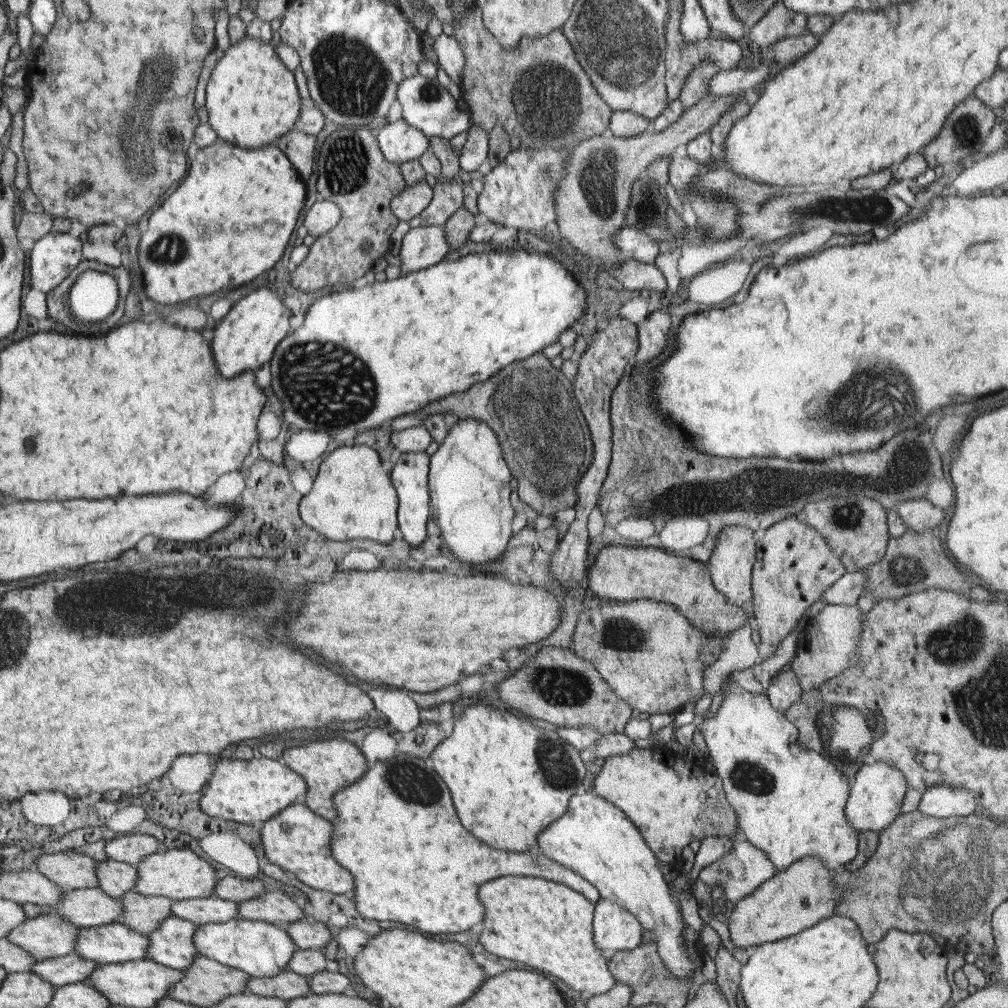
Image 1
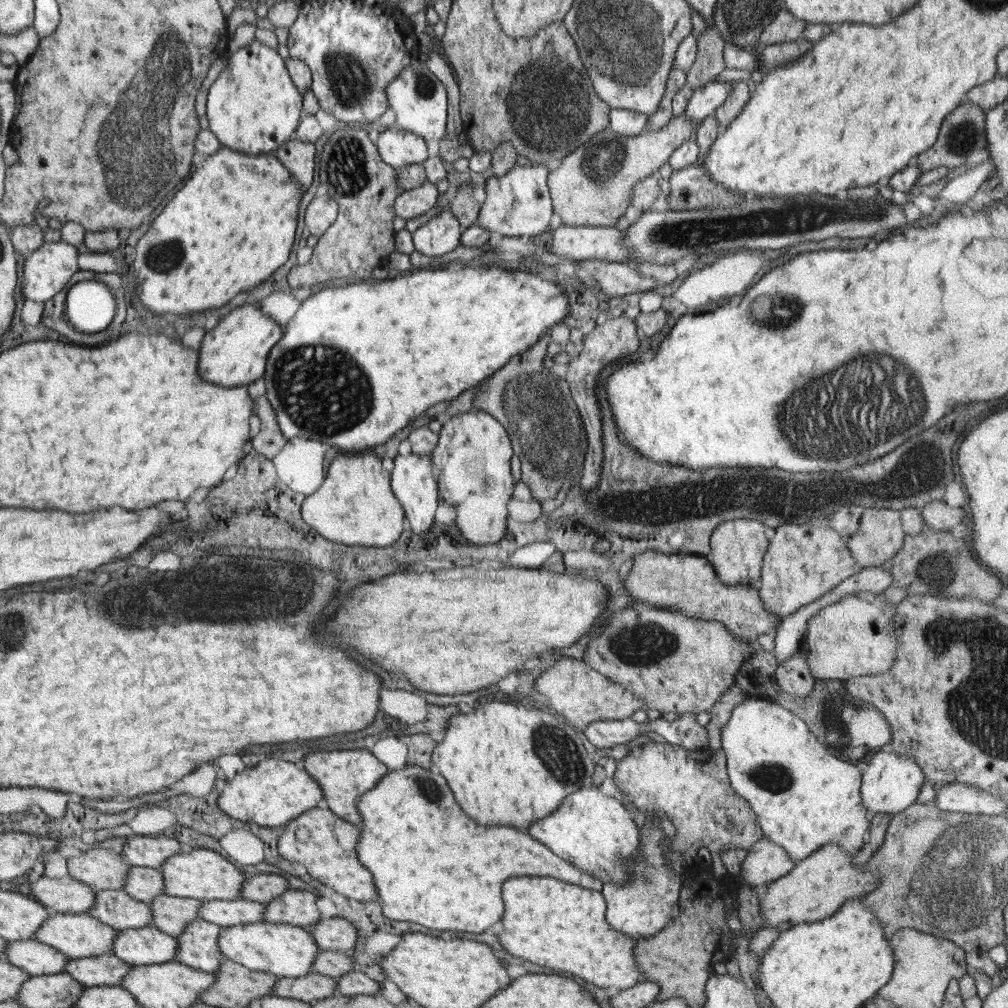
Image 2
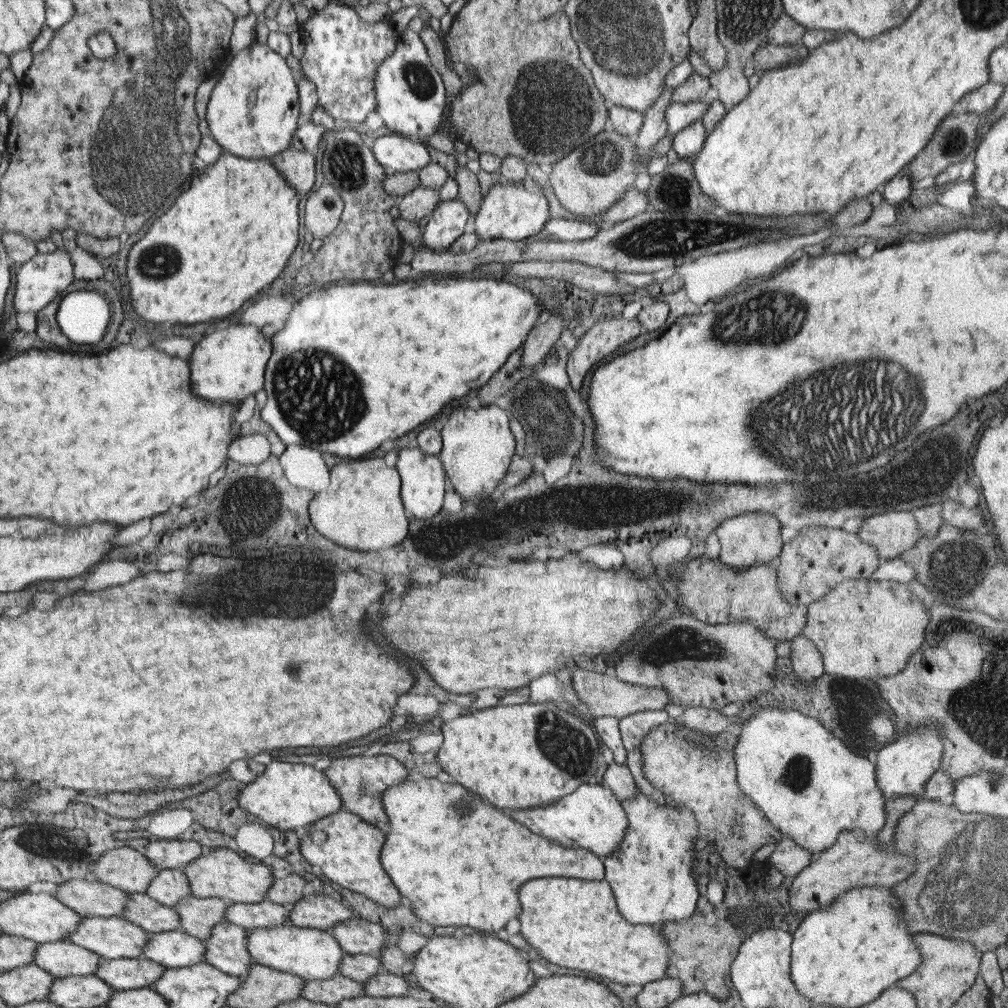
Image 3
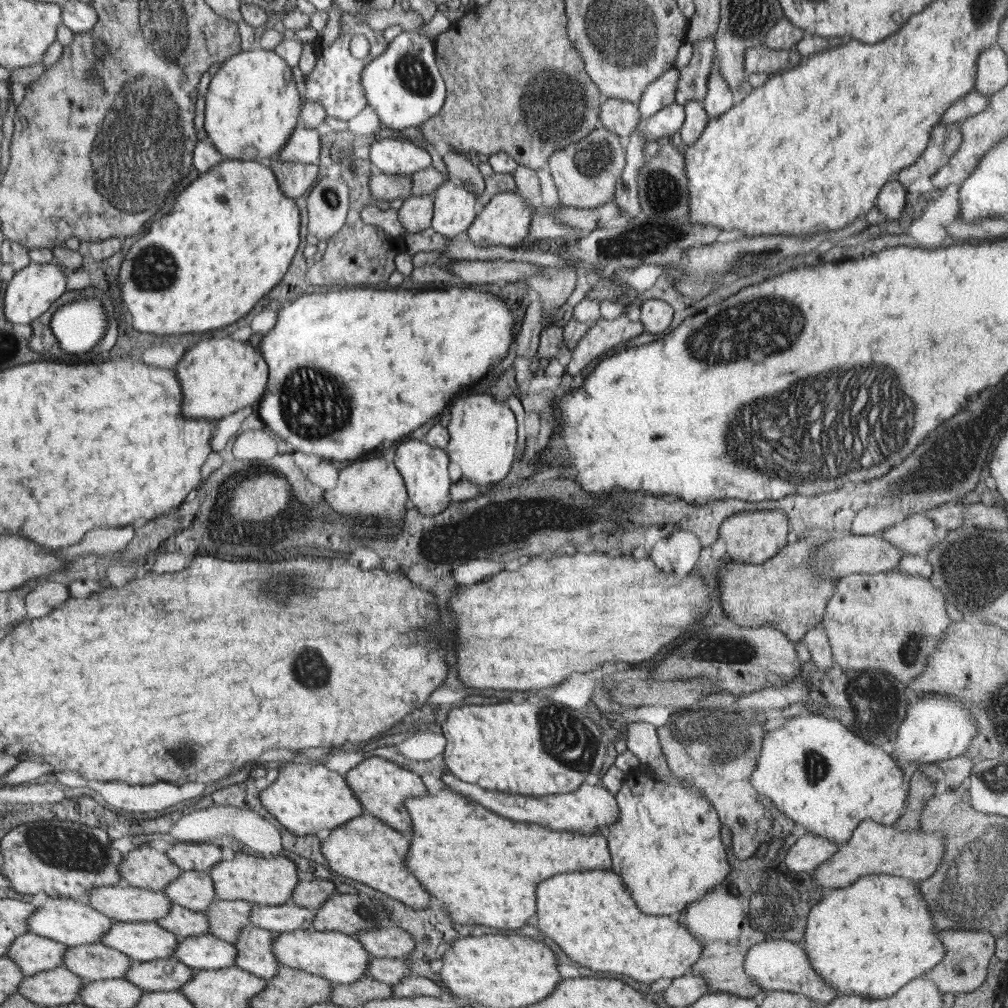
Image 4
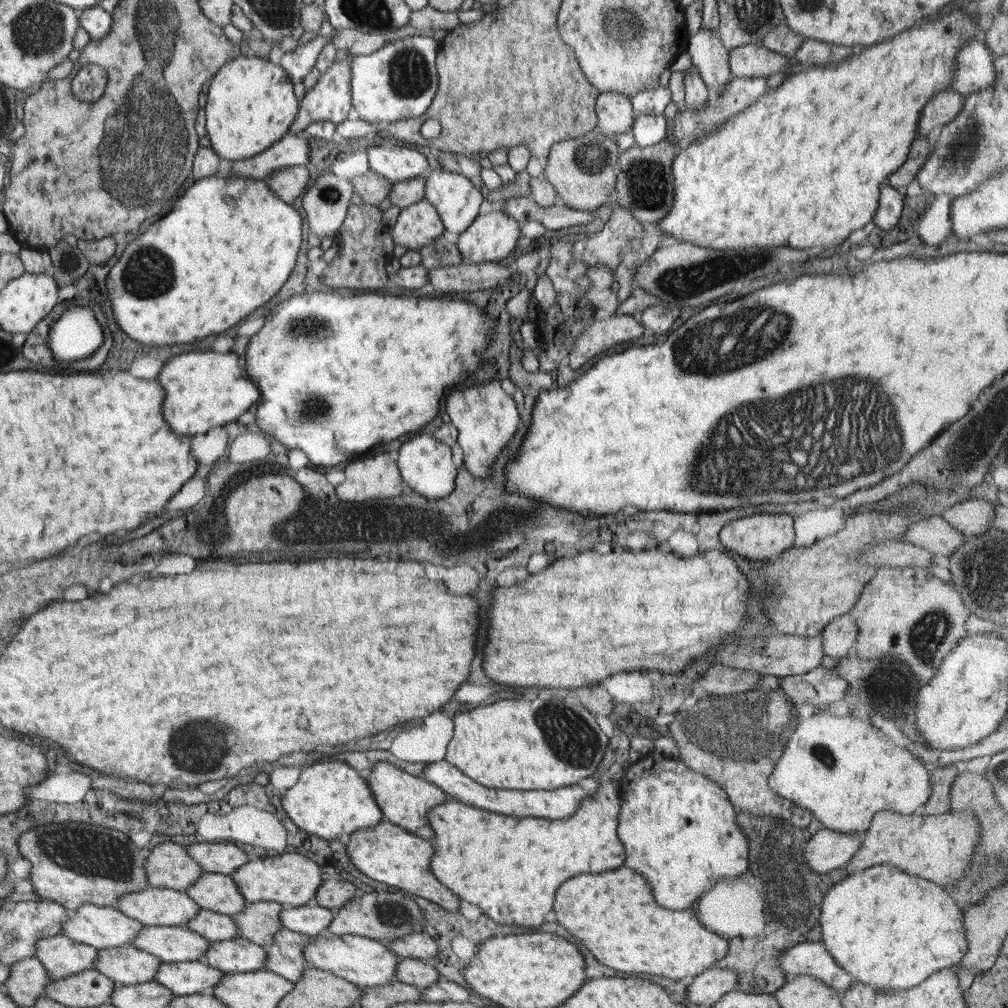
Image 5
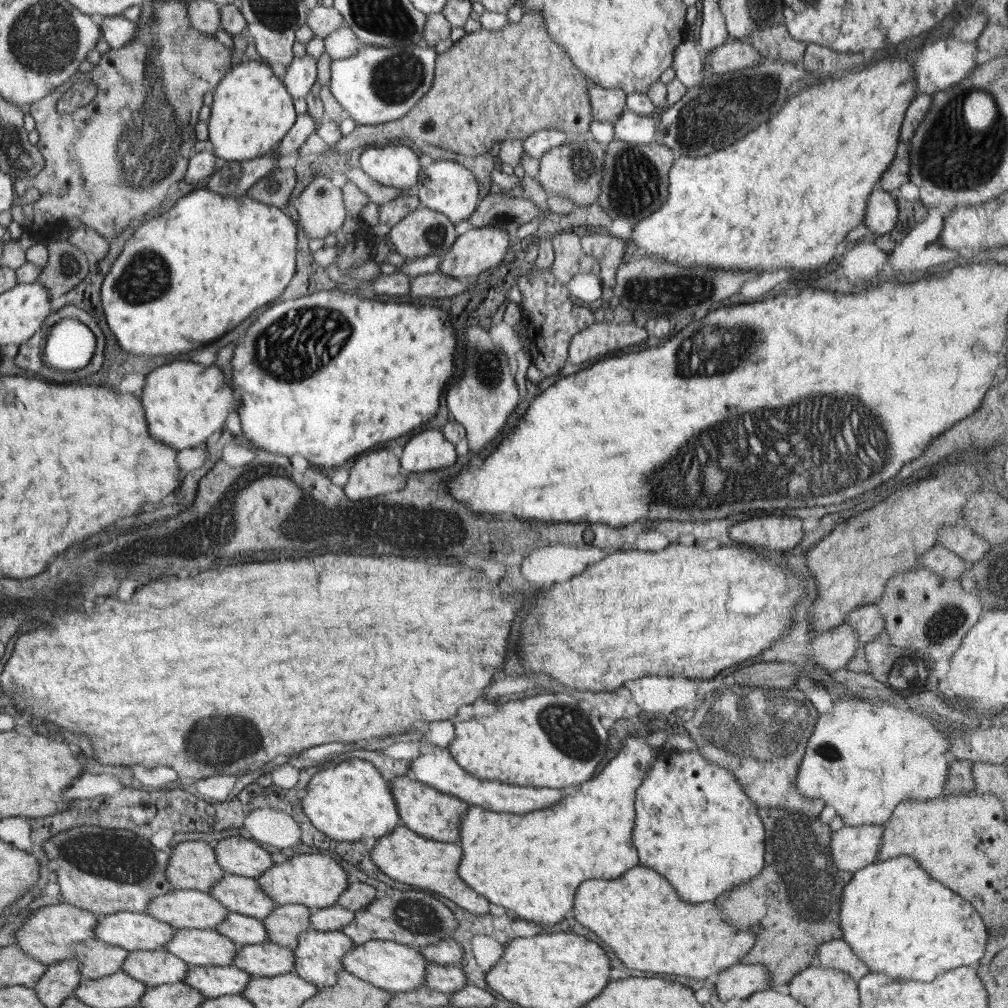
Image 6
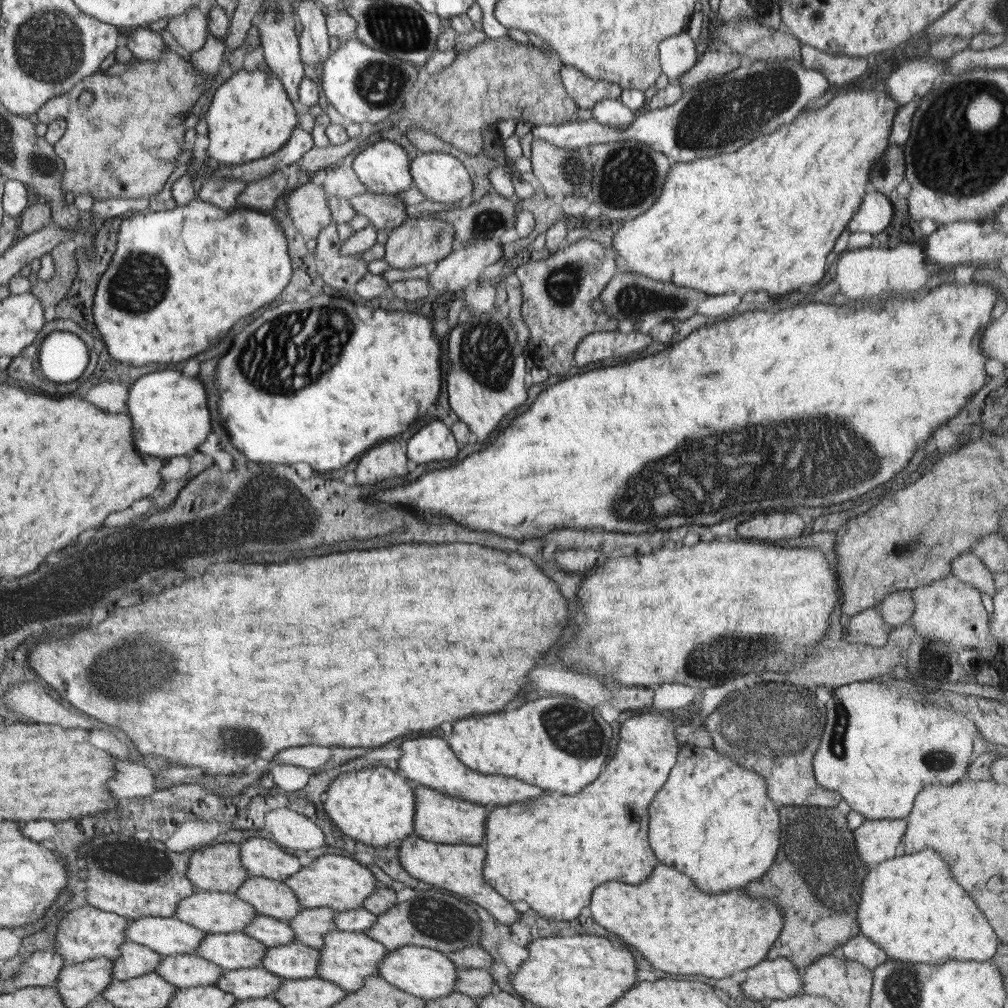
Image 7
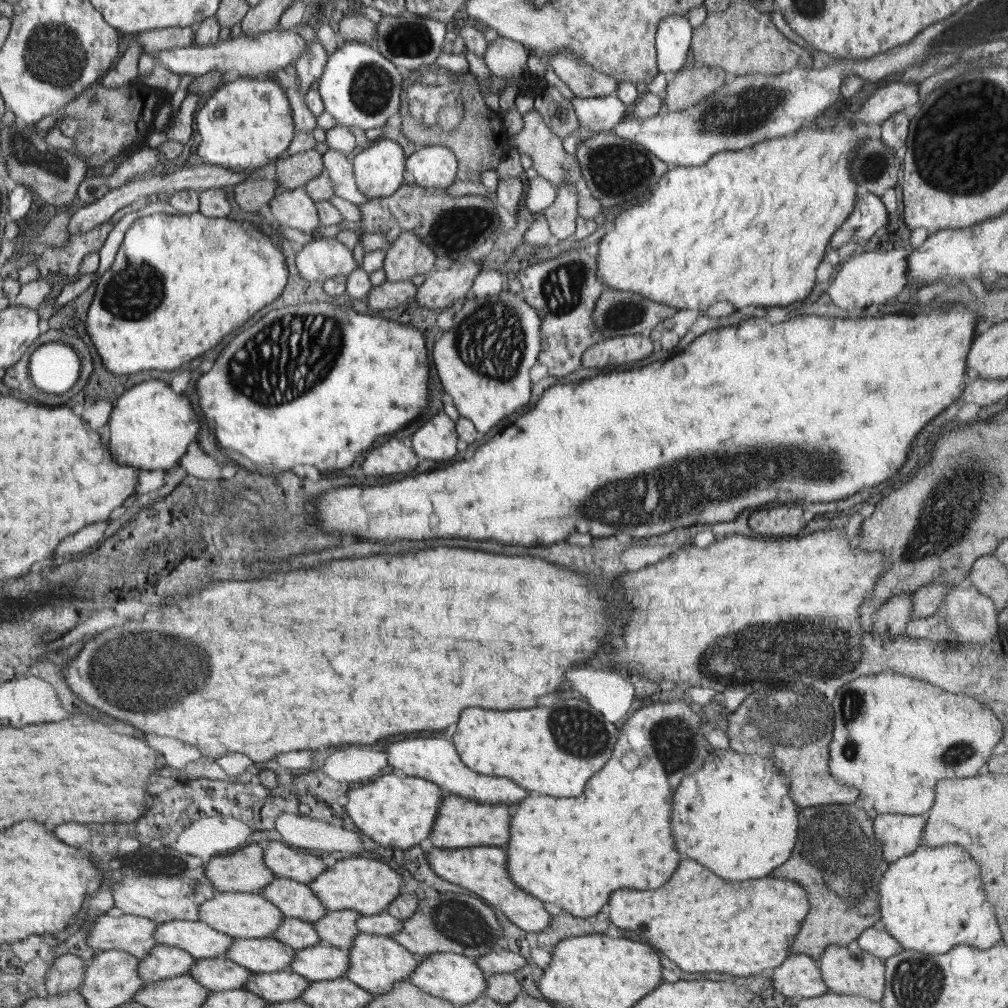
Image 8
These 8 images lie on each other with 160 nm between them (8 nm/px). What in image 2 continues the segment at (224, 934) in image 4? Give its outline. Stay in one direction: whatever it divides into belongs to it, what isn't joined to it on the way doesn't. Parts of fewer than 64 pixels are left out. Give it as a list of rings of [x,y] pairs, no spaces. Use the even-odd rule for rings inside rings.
[[[162,894],[150,902],[150,906],[153,908],[151,926],[176,937],[185,931],[187,924],[197,919],[203,900]]]

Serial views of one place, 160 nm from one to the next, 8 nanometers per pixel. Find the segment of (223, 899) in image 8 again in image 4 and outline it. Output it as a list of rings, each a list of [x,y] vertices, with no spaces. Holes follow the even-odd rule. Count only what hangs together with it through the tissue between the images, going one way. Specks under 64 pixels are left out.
[[[123,884],[100,886],[91,890],[86,903],[120,922],[146,922],[165,918],[173,906],[164,891],[151,891]]]

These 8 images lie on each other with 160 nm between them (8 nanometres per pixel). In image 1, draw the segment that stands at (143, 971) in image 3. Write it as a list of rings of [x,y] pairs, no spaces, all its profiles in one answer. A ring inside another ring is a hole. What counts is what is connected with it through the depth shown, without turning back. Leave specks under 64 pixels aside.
[[[70,954],[62,957],[50,958],[36,962],[30,968],[30,973],[44,978],[52,986],[62,987],[65,985],[84,983],[98,967],[99,962],[84,960],[78,954]]]

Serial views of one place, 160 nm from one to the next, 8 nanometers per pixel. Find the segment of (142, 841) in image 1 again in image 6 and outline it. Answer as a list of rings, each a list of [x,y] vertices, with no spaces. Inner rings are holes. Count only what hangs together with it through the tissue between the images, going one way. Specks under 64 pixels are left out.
[[[241,835],[225,838],[215,846],[217,860],[226,874],[258,878],[275,865],[259,843]]]

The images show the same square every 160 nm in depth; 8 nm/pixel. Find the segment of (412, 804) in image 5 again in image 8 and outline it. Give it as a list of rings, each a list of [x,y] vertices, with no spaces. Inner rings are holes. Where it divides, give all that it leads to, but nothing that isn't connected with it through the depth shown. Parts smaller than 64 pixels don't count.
[[[443,795],[439,815],[435,820],[429,838],[434,847],[470,848],[470,847],[505,847],[510,840],[510,803],[480,803],[474,799],[458,795]]]

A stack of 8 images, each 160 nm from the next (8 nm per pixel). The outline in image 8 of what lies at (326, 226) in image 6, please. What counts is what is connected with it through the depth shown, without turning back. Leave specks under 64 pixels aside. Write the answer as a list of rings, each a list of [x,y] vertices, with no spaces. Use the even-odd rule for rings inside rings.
[[[305,187],[294,190],[281,190],[269,202],[277,222],[284,226],[312,233],[319,225],[315,200],[310,198]]]

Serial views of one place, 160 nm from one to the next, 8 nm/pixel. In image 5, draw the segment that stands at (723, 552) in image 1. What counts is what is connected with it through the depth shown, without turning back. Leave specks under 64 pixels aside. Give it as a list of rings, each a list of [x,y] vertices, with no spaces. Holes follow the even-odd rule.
[[[758,513],[754,516],[732,520],[725,524],[719,536],[726,550],[737,552],[740,556],[751,559],[753,562],[769,558],[772,554],[783,553],[792,546],[795,538],[792,515],[774,513]]]

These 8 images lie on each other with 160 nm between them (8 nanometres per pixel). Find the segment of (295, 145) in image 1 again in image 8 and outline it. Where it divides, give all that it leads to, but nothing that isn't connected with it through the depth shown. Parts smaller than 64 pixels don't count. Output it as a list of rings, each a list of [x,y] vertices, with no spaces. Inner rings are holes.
[[[261,179],[254,182],[244,182],[233,186],[235,201],[242,211],[259,211],[260,207],[269,202],[279,192],[277,180]]]

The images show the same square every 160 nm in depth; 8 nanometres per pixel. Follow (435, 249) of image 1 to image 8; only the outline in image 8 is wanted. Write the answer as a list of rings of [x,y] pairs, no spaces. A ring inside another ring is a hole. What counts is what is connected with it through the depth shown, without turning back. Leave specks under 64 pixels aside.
[[[427,145],[405,159],[405,170],[412,174],[414,184],[424,188],[445,190],[456,182],[456,168],[456,156],[442,145]]]

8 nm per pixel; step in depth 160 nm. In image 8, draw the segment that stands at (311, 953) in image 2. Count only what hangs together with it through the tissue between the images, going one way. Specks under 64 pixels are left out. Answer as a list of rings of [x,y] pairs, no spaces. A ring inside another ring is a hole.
[[[436,953],[421,956],[416,971],[410,975],[408,982],[431,996],[449,1000],[455,1005],[470,1004],[484,995],[486,976],[476,966],[474,959],[456,953]]]

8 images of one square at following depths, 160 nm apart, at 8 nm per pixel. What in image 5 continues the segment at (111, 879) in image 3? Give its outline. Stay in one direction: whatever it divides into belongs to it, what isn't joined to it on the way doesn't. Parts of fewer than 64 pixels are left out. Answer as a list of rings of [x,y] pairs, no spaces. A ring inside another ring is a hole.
[[[166,841],[161,845],[148,849],[148,851],[145,871],[147,872],[150,886],[185,891],[193,886],[195,881],[201,878],[204,873],[201,864],[189,855],[187,846],[182,844]]]

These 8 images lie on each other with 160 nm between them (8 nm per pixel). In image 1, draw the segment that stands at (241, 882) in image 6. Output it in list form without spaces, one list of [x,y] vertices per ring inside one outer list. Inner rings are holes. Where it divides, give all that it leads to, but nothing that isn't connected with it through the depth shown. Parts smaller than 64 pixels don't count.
[[[109,858],[97,864],[97,876],[101,882],[98,887],[111,897],[120,899],[137,886],[139,868],[136,865]]]

